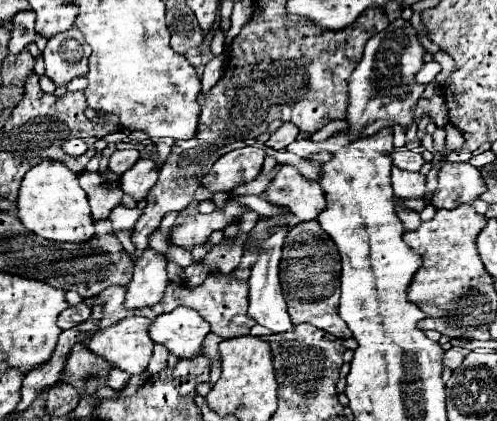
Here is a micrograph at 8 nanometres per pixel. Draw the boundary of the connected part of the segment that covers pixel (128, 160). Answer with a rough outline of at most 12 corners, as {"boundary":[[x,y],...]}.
{"boundary":[[136,149],[116,150],[110,169],[118,175],[140,159]]}

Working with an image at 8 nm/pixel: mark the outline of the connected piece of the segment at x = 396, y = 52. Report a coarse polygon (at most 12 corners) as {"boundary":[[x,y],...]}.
{"boundary":[[398,17],[368,39],[350,77],[350,137],[412,123],[424,47]]}

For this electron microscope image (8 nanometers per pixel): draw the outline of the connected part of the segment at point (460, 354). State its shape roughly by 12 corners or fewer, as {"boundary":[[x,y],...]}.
{"boundary":[[450,347],[444,351],[444,367],[454,371],[462,363],[468,349]]}

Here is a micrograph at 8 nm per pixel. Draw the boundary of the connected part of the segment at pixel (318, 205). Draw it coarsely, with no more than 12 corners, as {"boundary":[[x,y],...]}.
{"boundary":[[280,165],[262,193],[298,221],[326,207],[320,185]]}

